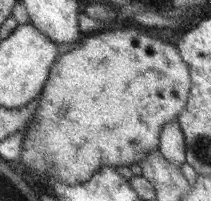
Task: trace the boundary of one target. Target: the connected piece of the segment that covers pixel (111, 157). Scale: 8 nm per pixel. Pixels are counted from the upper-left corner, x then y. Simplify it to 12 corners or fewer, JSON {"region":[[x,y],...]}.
{"region":[[86,34],[51,69],[20,164],[84,184],[140,164],[192,87],[178,46]]}

